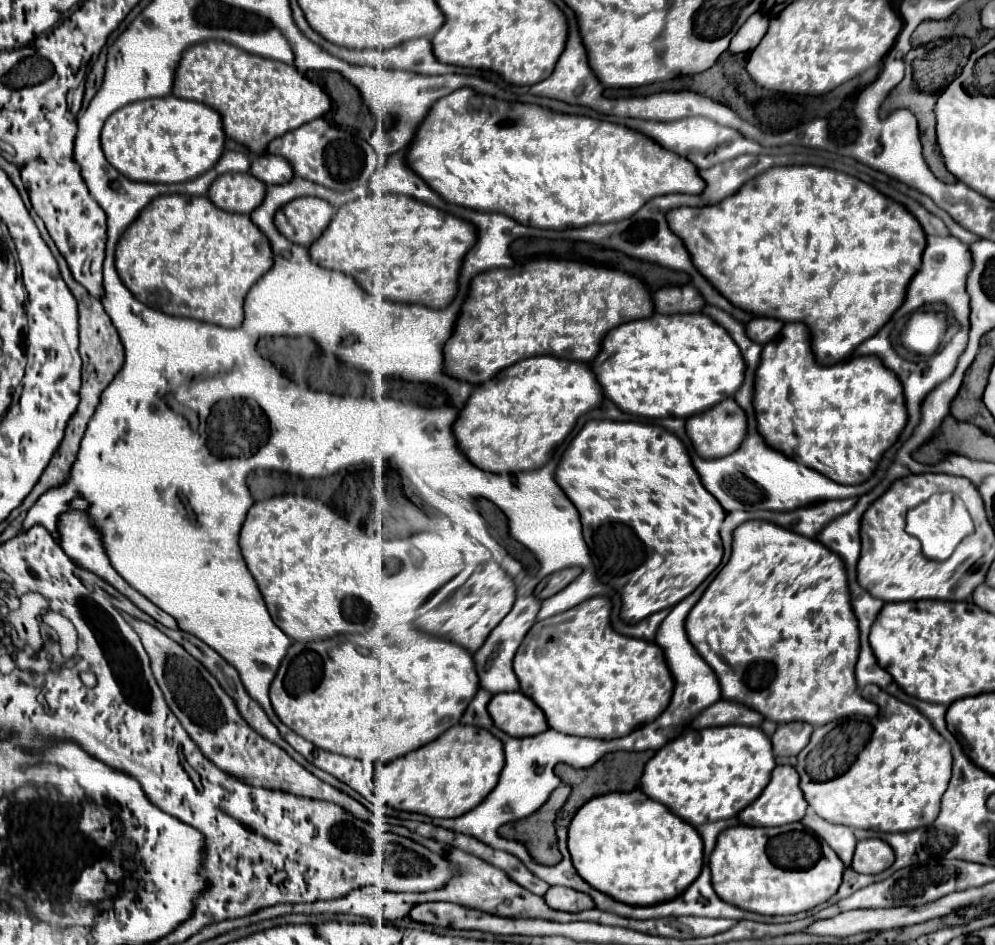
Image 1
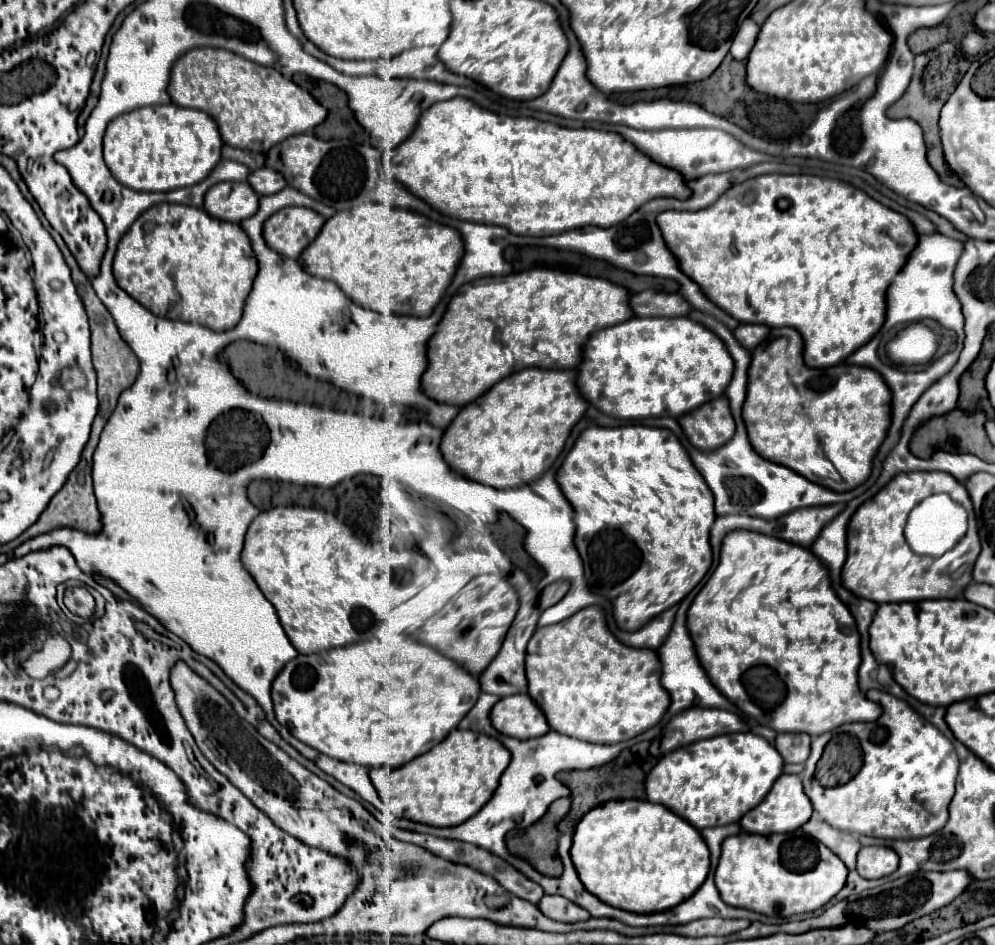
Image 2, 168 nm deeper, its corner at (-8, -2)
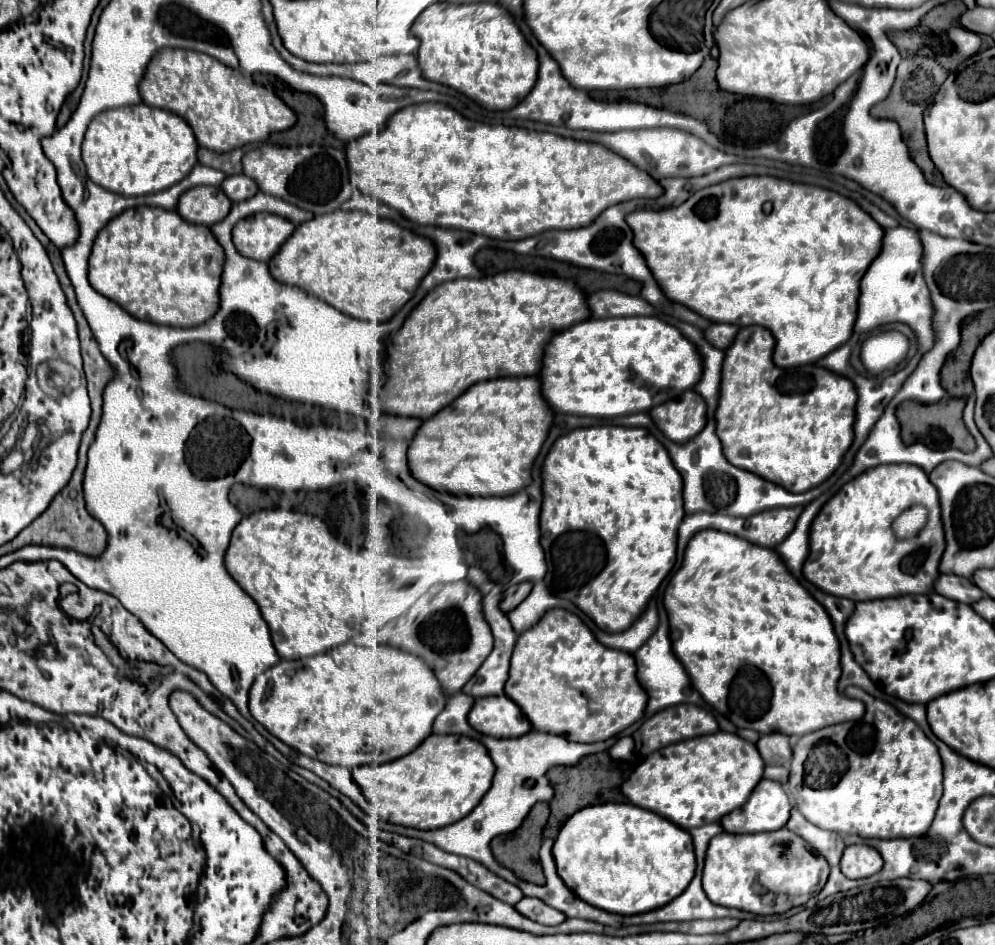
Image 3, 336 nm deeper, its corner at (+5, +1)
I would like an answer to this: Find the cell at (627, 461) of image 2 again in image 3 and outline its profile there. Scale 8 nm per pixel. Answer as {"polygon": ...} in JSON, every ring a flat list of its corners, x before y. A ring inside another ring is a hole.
{"polygon":[[602,425,602,427,582,427,582,429,574,429,562,437,558,437,550,449,550,453,544,459,544,467,542,467,542,511,540,511,540,545,546,553,546,557,550,555,550,575,548,581,552,583,552,593,560,599,568,599,572,601,582,613,586,613,598,629,608,629,608,633,618,633,628,629,628,625,632,625,632,621,642,613,642,609,646,607,646,603,650,601,650,597,654,595,654,591,660,587,662,579,670,573,670,569,674,567,676,561,676,529,682,523,684,517,684,509,682,509,682,477,680,473,674,469,668,451,664,449,664,445,650,435,646,429,642,427,616,427,616,425]]}

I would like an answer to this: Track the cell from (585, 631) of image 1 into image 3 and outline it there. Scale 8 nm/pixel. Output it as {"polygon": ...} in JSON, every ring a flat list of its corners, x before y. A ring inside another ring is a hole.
{"polygon":[[566,609,548,611,532,629,524,631,518,637,512,653,510,679,506,681,504,693,512,697,512,701,516,701,520,709,524,709,524,715,532,721,532,727,536,731,556,733,568,737,570,741,580,741,580,743,606,741,618,735,620,731,642,719,648,703,648,695,636,679,634,657,630,653,614,651,600,645,592,635,592,631,580,621,580,617,568,613]]}

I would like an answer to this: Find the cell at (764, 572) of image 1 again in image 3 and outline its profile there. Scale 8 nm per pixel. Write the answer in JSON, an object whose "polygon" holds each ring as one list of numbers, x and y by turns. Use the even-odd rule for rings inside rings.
{"polygon":[[714,529,698,531,686,545,682,567,668,581,664,609,670,621,672,649,690,675,692,685,712,709,728,717,736,727,748,727,762,735,778,731,782,735,800,737,828,725,858,721,864,715,864,705,858,699,848,699,836,689,840,679,840,645,828,613,788,573,774,551,764,551,764,547,750,545,744,539],[744,665,758,667,768,677,772,689,768,709,756,719,730,715,728,709,730,683]]}

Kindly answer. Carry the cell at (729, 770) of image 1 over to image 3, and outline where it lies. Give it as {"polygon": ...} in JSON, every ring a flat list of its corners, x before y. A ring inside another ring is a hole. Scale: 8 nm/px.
{"polygon":[[718,731,650,753,624,781,622,793,630,803,652,809,652,813,660,813,660,817,668,817,668,821,688,831,720,821,726,813,742,807,762,779,762,773,764,761,756,745,744,741,736,733]]}

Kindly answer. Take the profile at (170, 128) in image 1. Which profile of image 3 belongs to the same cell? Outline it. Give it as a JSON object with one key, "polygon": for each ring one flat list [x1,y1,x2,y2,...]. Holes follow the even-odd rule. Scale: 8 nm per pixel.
{"polygon":[[144,103,98,113,82,141,88,177,102,189,124,197,158,193,182,181,196,165,196,151,196,137,184,119]]}

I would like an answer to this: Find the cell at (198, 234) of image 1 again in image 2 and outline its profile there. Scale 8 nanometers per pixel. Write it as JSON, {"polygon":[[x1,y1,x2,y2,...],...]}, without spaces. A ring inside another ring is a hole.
{"polygon":[[169,202,155,204,133,222,113,260,117,284,149,312,199,322,217,332,239,324,257,268,251,240,239,224,213,218,203,208]]}

